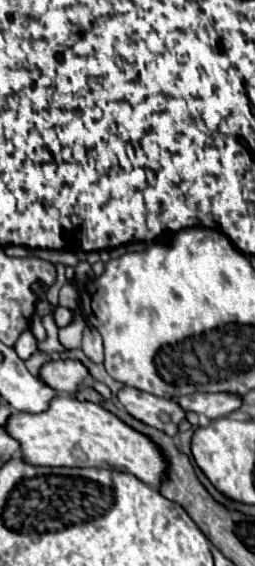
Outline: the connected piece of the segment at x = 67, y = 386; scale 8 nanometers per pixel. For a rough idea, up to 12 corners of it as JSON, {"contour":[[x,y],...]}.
{"contour":[[81,361],[41,365],[39,381],[57,393],[75,393],[87,369]]}

